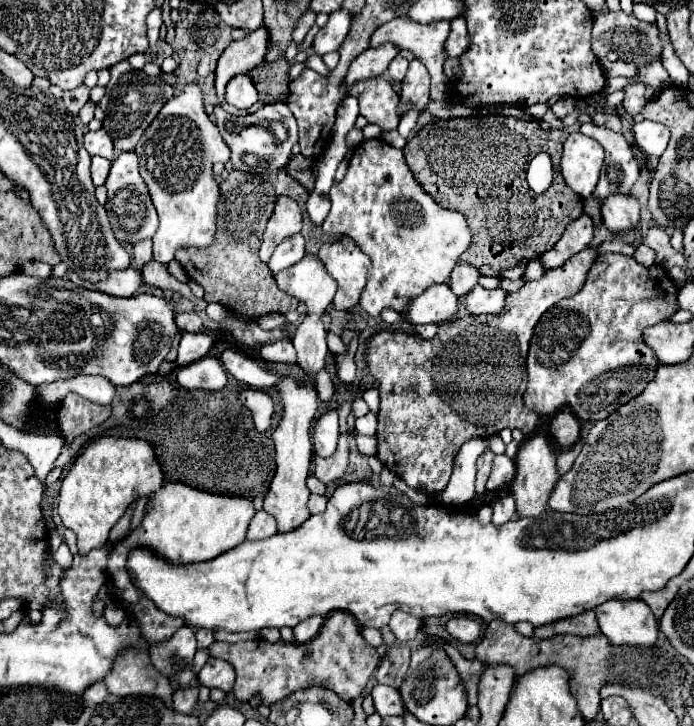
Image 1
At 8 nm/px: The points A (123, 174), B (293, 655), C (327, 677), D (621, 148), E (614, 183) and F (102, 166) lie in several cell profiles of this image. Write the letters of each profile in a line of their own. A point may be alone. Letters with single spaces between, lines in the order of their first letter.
A
B C
D E
F

